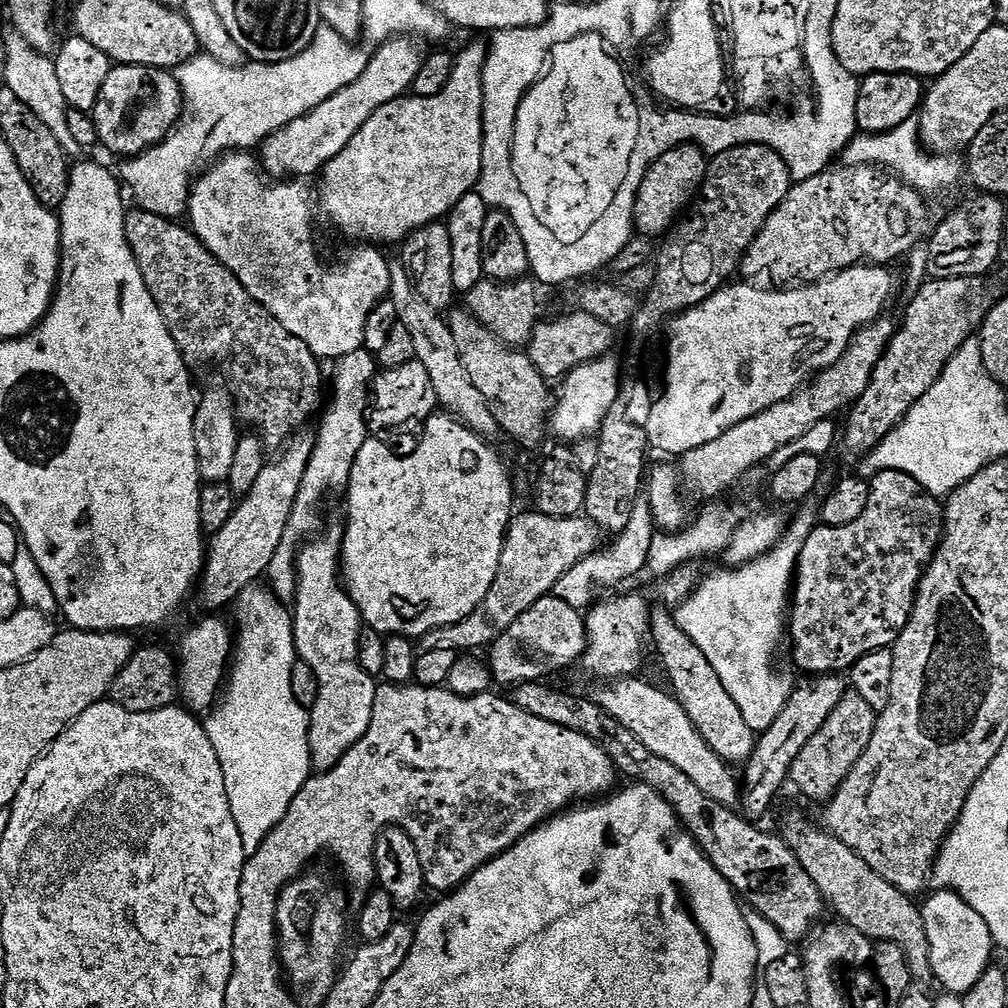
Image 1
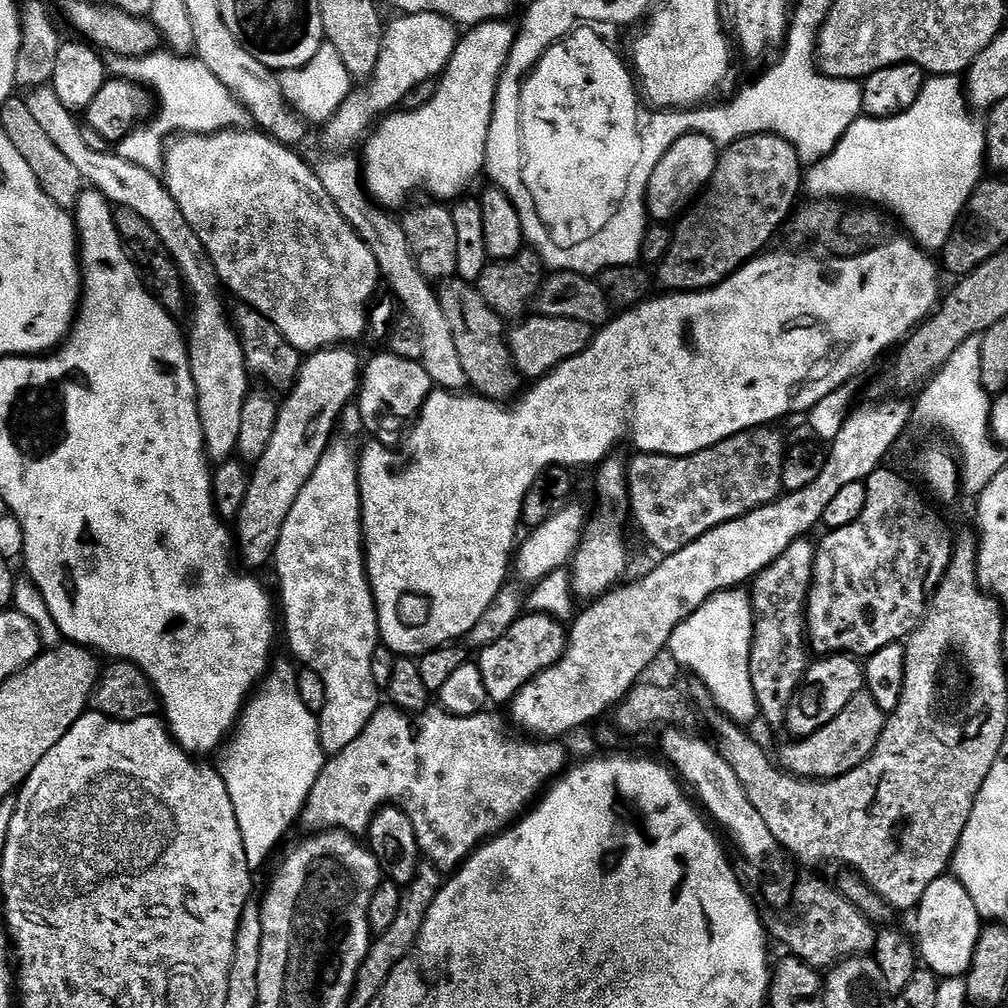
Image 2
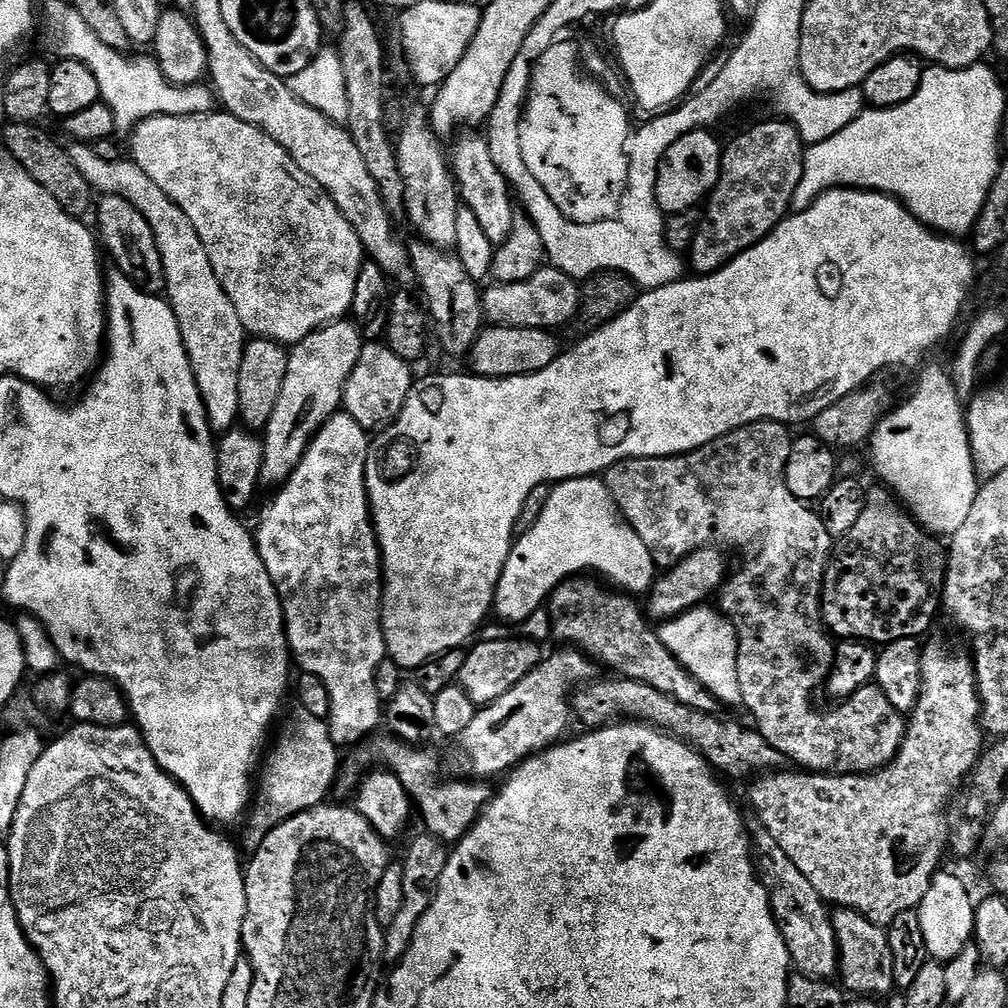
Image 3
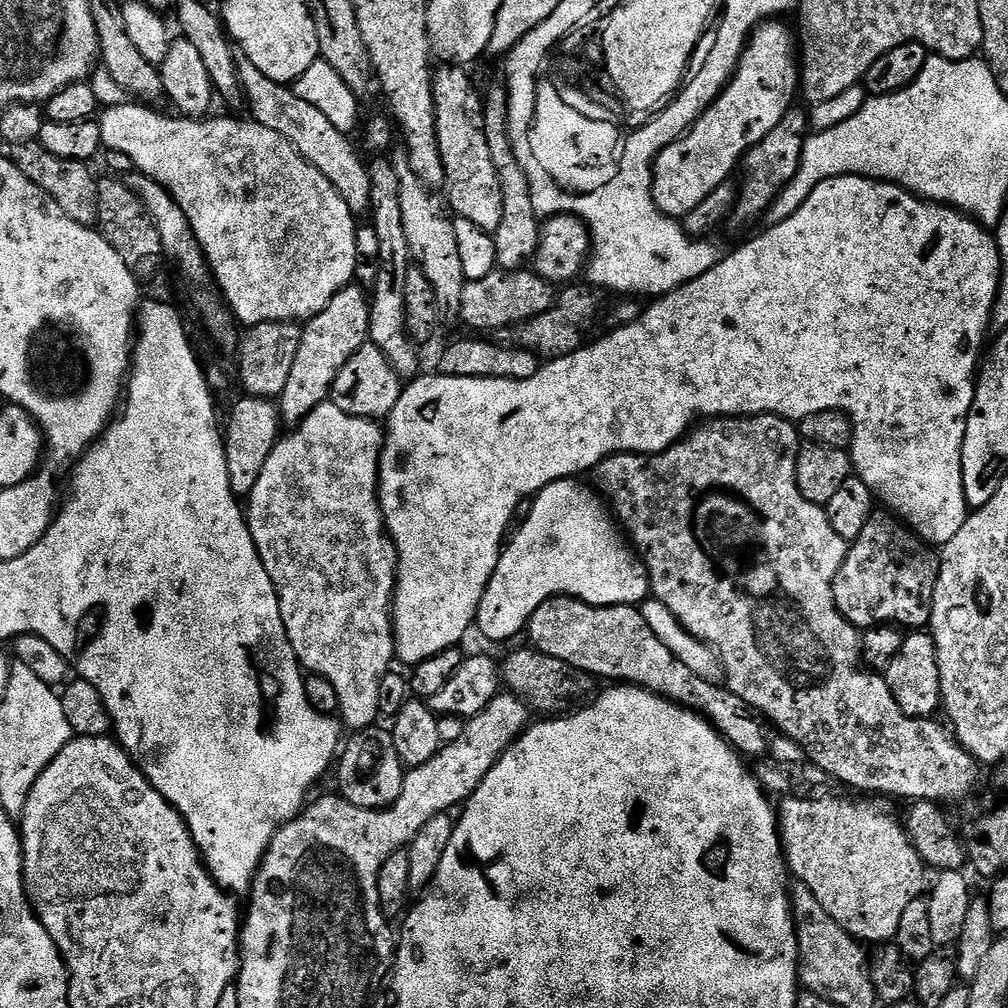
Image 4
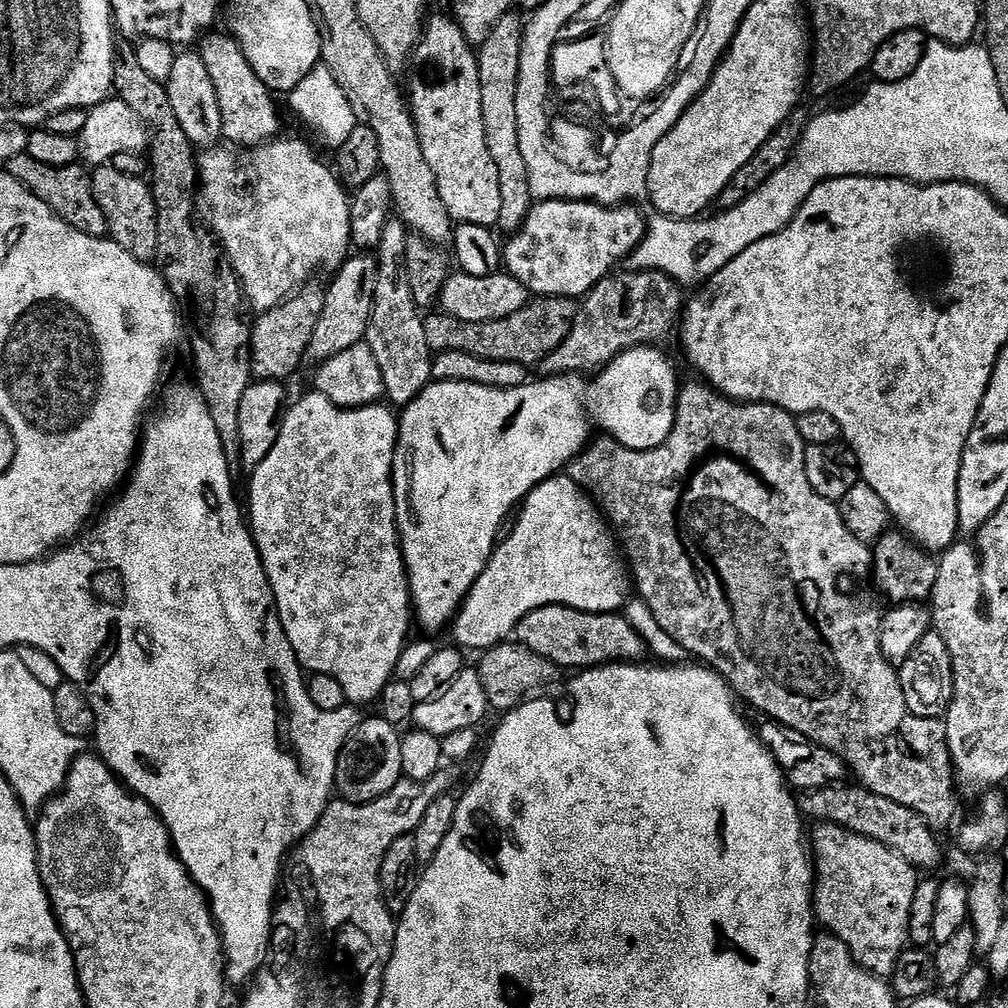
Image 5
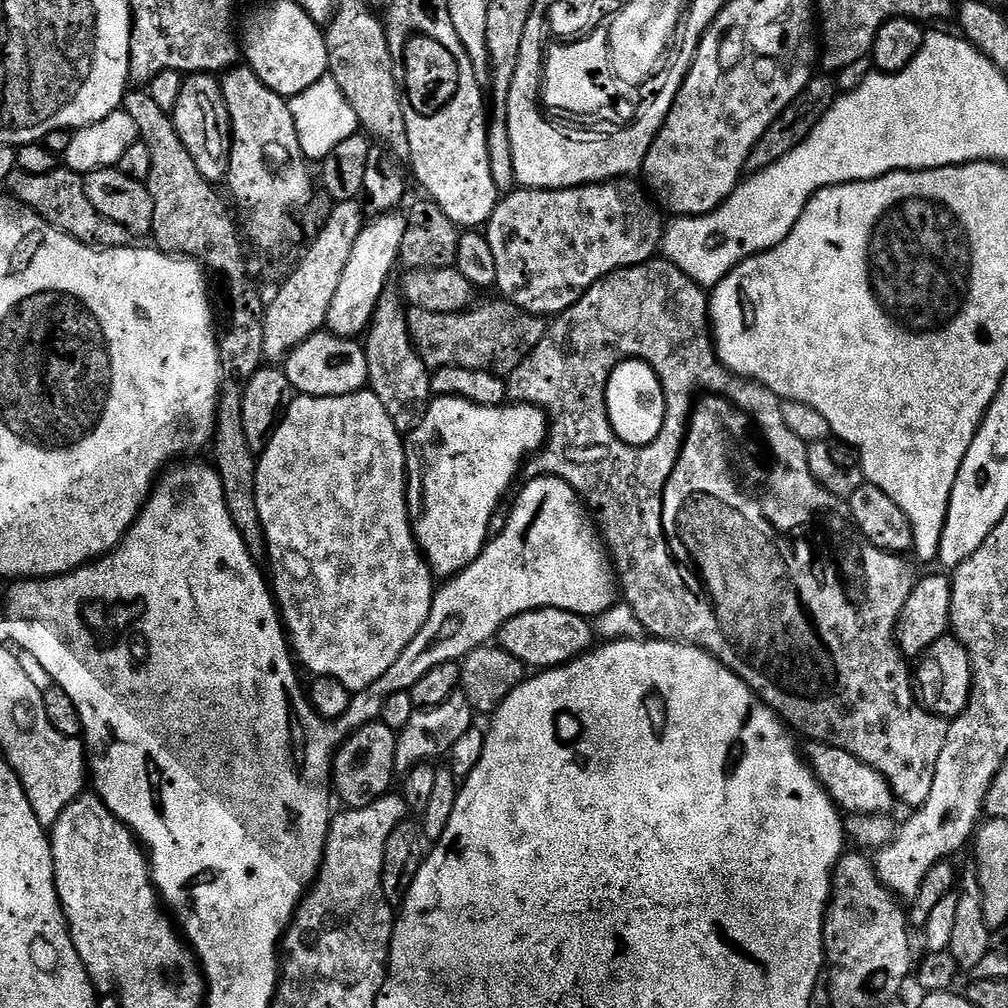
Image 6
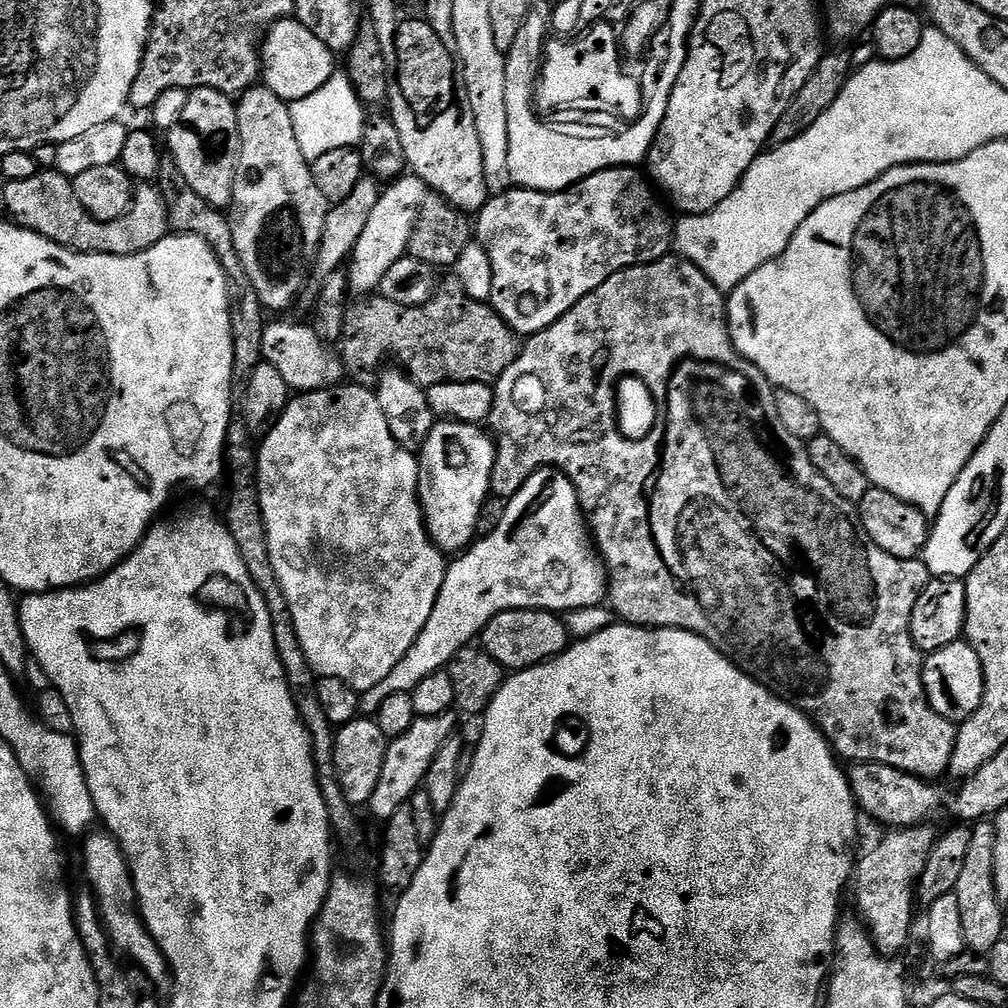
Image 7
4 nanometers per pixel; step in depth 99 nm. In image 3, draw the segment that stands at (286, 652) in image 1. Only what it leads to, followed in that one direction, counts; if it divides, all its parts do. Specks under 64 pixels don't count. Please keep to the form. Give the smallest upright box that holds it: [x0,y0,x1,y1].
[247,710,342,850]

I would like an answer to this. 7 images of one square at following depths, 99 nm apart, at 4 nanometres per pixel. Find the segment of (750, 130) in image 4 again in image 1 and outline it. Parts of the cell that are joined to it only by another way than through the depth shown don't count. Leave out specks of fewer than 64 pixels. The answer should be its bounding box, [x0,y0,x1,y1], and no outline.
[634,144,709,238]

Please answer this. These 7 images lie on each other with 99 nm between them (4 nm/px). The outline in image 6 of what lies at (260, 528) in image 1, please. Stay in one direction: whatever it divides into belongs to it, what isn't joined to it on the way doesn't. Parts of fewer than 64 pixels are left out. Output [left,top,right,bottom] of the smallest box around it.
[326,210,406,340]

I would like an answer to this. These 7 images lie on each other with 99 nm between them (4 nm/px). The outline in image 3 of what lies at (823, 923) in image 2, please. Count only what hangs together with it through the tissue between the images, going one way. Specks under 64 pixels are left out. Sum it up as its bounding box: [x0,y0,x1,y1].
[832,908,897,998]

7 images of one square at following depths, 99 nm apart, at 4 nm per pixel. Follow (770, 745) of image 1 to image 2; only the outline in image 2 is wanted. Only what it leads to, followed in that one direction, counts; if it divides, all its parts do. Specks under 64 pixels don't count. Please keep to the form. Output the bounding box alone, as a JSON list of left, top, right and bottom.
[783,654,865,738]

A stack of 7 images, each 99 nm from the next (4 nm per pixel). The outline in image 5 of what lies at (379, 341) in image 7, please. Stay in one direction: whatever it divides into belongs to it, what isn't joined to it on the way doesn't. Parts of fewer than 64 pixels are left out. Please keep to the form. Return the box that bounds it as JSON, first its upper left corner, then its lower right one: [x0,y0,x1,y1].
[424,296,577,366]

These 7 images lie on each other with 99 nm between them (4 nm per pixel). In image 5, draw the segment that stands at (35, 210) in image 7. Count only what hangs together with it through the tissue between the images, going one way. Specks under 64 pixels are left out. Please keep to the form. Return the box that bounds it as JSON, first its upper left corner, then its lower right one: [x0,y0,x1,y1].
[6,152,107,238]

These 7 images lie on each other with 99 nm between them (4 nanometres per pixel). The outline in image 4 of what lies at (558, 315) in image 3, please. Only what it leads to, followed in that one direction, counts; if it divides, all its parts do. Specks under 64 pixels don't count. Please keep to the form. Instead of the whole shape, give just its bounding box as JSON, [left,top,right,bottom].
[460,270,558,334]

